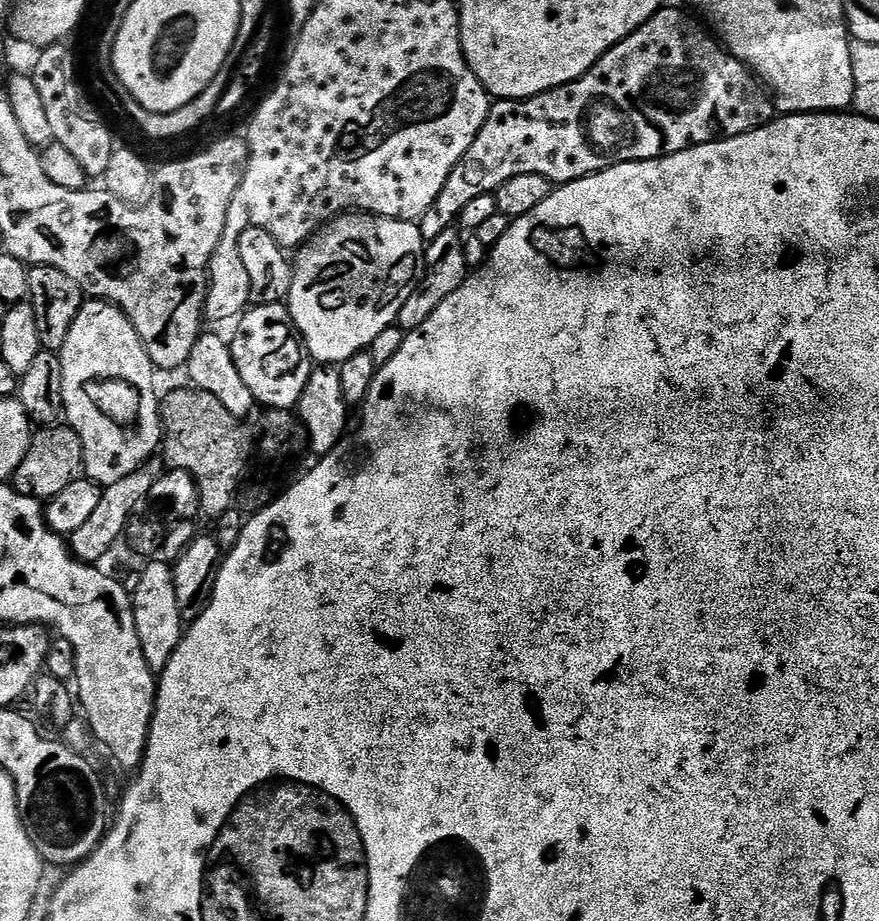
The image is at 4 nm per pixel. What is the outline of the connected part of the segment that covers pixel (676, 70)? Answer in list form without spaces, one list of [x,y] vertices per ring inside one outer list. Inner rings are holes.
[[[665,6],[654,13],[641,28],[615,44],[586,74],[569,84],[551,88],[526,100],[497,99],[488,109],[488,117],[482,130],[478,130],[478,138],[470,142],[470,150],[466,150],[458,166],[450,170],[450,178],[446,178],[442,194],[438,194],[434,206],[430,206],[428,213],[419,220],[420,233],[425,242],[438,238],[438,234],[453,227],[459,221],[460,211],[466,202],[474,202],[474,198],[495,193],[502,182],[510,182],[510,178],[518,174],[542,174],[542,178],[559,186],[603,172],[606,165],[590,153],[585,132],[583,109],[592,96],[610,96],[615,100],[616,107],[628,109],[632,114],[634,126],[630,129],[630,143],[626,148],[629,160],[657,159],[656,147],[666,147],[668,135],[676,136],[679,132],[679,147],[693,148],[746,134],[770,123],[778,109],[765,85],[753,75],[748,65],[733,58],[719,39],[697,20],[691,20],[686,13],[676,8]]]

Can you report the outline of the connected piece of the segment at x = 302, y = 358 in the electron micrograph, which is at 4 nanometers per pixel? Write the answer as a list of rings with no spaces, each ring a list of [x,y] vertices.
[[[287,303],[249,307],[235,321],[234,327],[236,337],[230,340],[234,366],[238,366],[238,374],[242,374],[242,382],[246,382],[257,405],[265,409],[295,409],[302,398],[302,390],[306,390],[314,361],[308,355],[308,347],[296,329]]]

